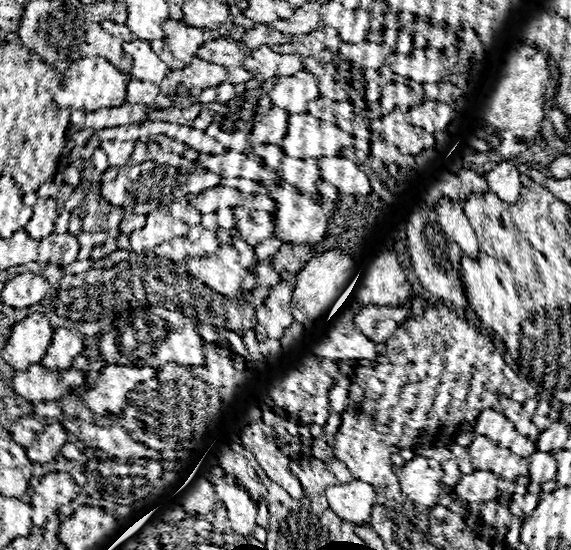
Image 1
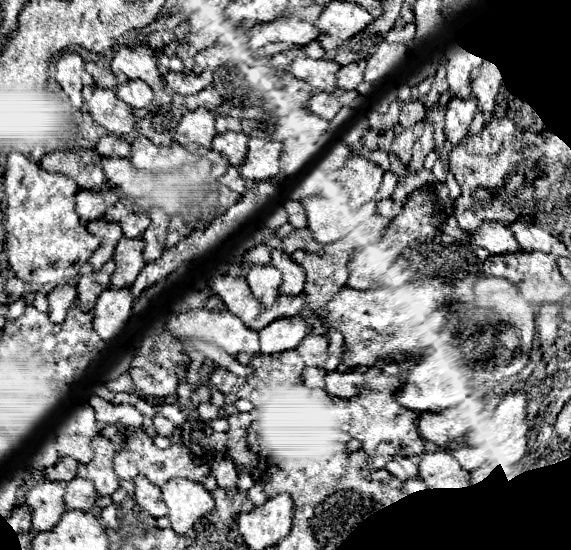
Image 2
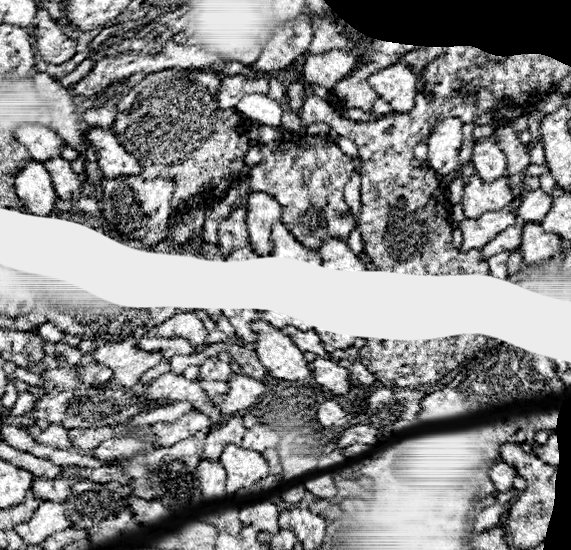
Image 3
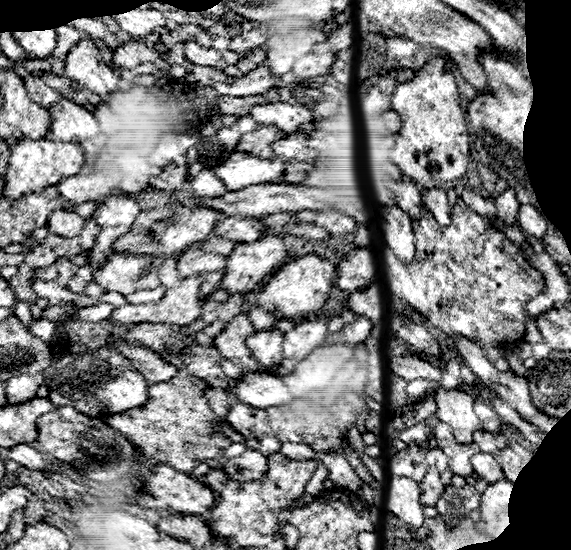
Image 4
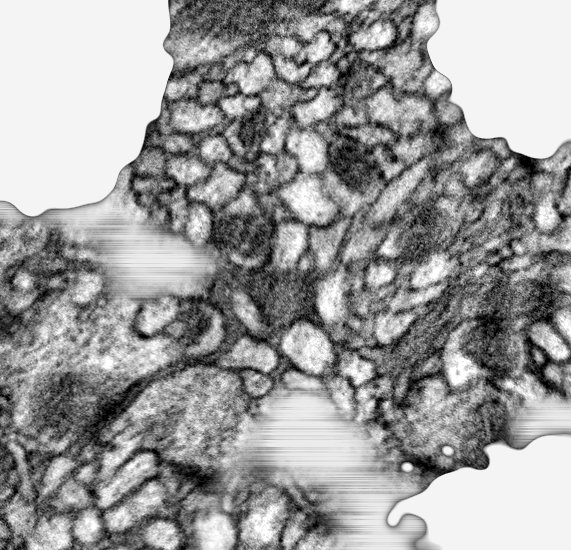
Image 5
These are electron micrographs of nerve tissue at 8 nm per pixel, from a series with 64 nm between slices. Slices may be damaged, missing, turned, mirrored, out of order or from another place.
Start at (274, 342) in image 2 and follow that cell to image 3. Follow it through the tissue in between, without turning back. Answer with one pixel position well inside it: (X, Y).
(232, 231)

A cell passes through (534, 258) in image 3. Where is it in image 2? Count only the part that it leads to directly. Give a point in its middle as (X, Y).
(65, 469)

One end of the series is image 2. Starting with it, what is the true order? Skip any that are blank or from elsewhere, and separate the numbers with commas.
2, 4, 5, 1, 3

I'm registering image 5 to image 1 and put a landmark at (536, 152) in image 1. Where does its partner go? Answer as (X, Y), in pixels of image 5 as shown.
(52, 258)

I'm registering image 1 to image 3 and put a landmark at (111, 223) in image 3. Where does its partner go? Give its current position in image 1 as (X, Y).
(127, 315)

